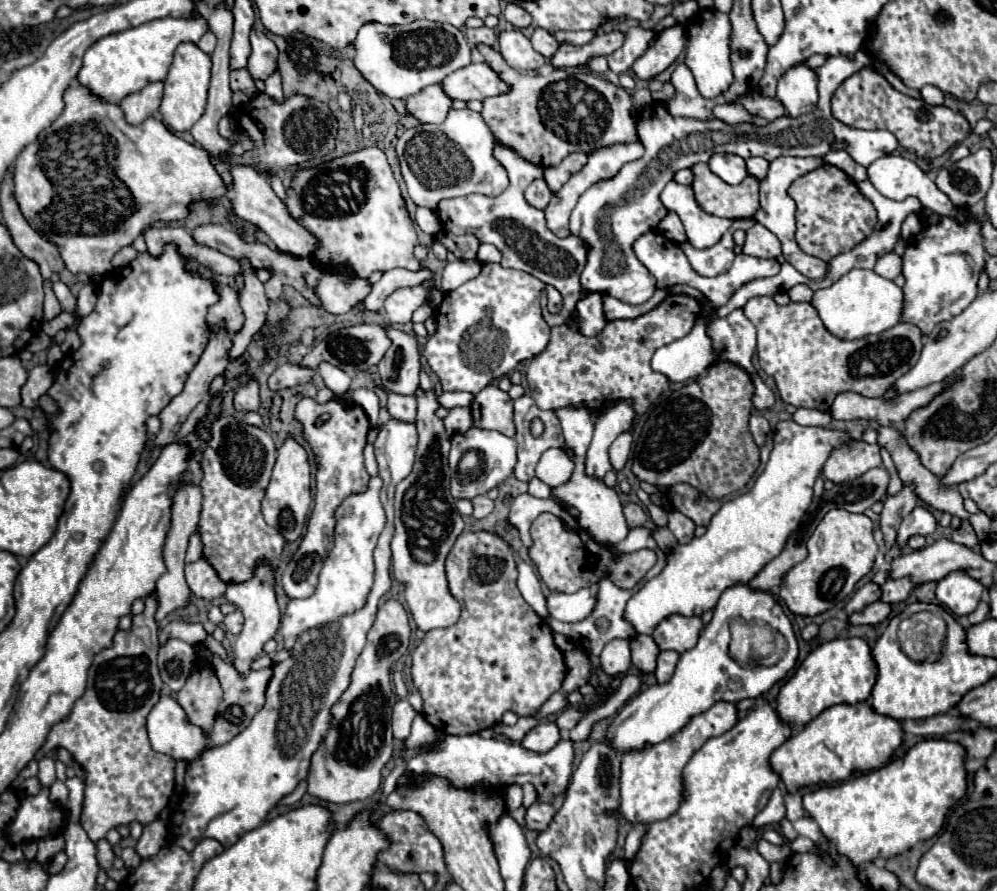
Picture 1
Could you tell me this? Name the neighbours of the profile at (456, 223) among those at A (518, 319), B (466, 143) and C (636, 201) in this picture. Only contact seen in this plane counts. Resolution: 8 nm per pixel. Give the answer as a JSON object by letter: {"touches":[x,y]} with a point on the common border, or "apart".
{"A":{"touches":[523,271]},"B":{"touches":[480,193]},"C":{"touches":[584,262]}}

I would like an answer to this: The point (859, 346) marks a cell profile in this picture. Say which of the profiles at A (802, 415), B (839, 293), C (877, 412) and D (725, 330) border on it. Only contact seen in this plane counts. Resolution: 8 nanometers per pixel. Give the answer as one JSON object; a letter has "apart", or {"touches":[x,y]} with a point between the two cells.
{"A":{"touches":[812,408]},"B":{"touches":[841,337]},"C":{"touches":[856,393]},"D":{"touches":[754,325]}}

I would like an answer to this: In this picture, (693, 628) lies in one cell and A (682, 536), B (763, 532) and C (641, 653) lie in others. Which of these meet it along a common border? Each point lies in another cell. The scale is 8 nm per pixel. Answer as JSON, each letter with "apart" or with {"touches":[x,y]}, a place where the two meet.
{"A":"apart","B":{"touches":[671,615]},"C":{"touches":[655,643]}}

